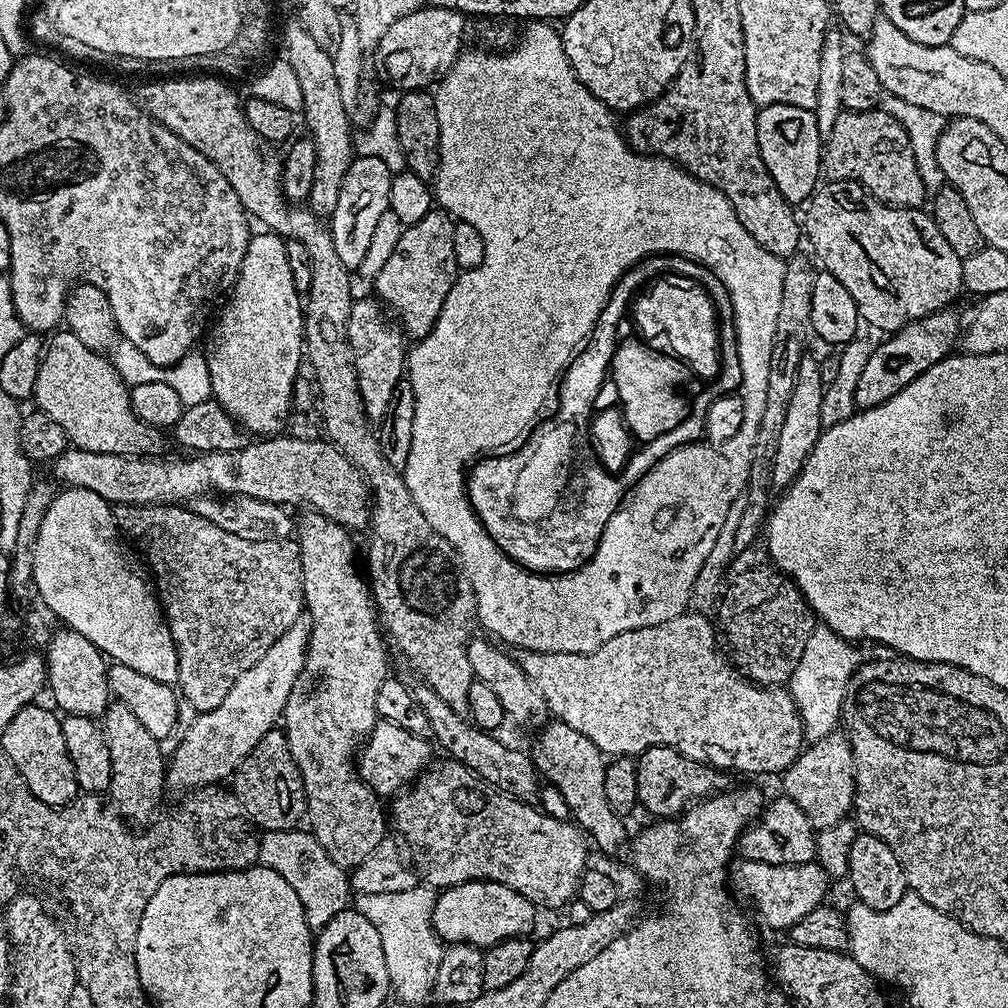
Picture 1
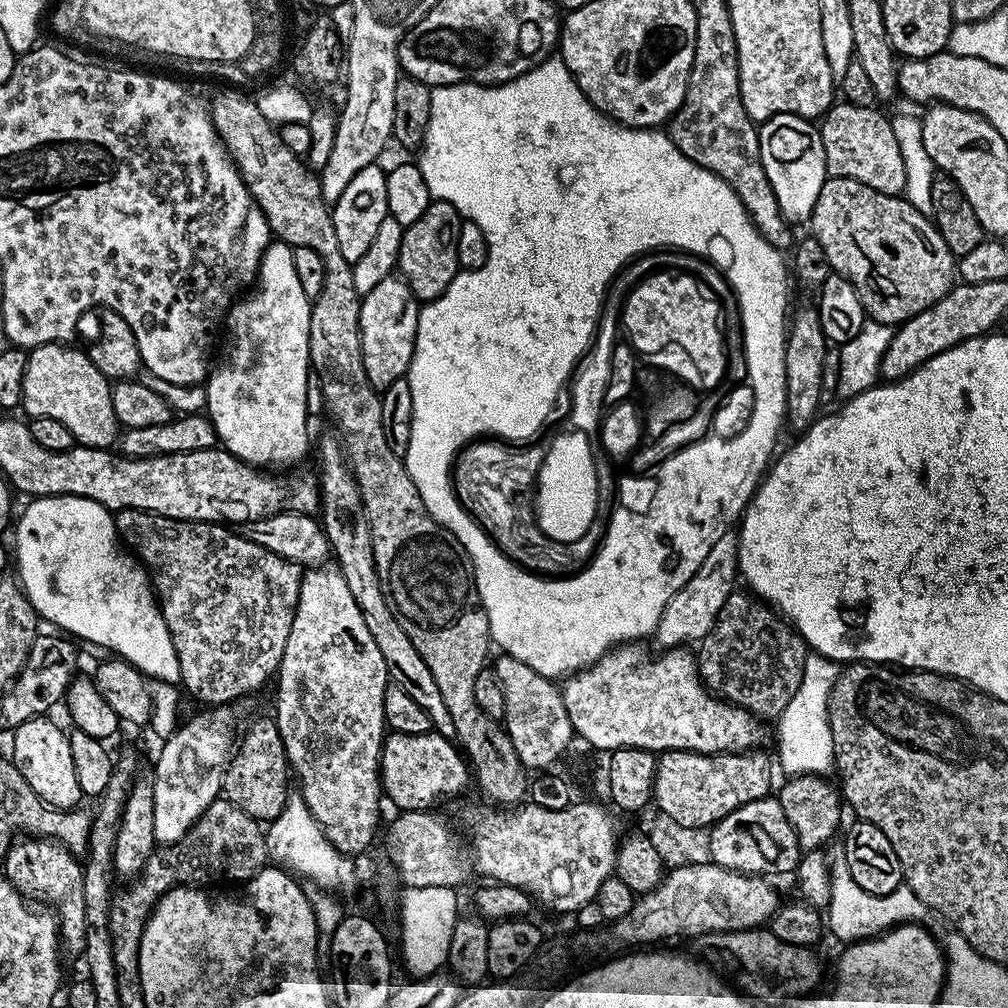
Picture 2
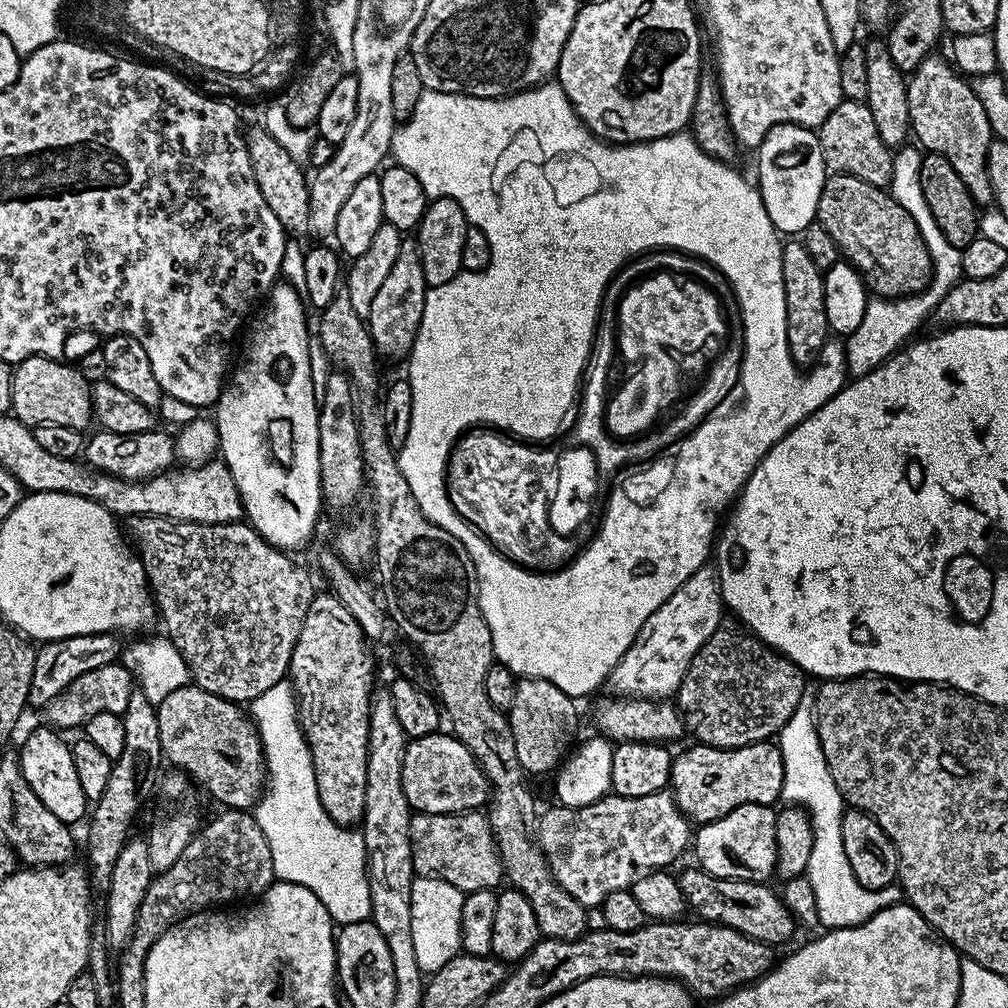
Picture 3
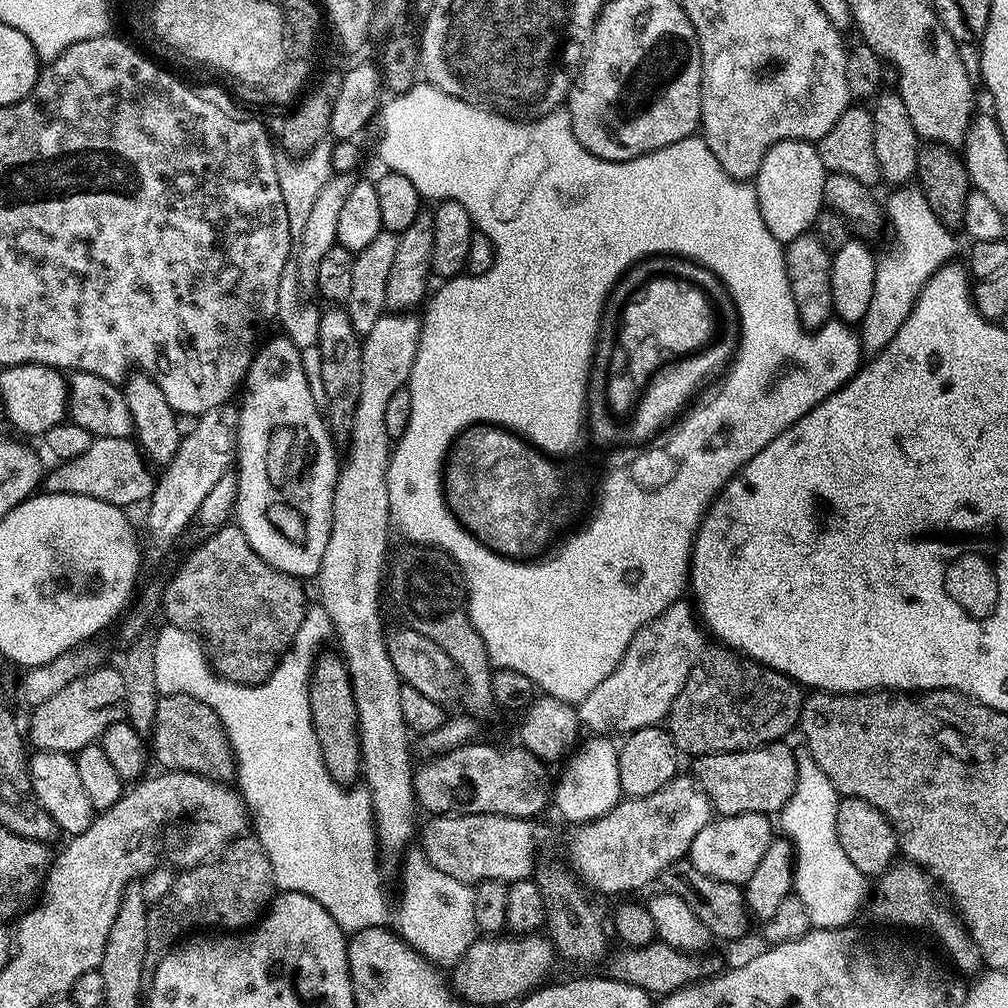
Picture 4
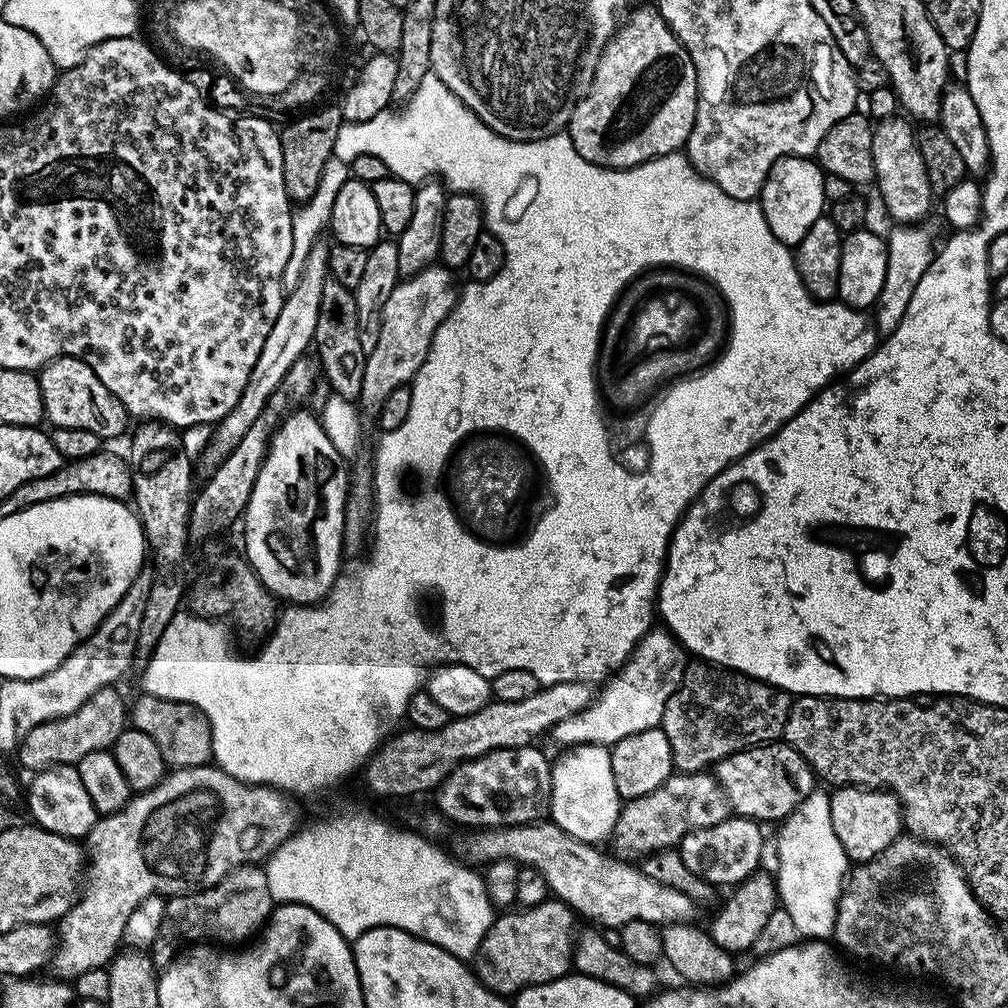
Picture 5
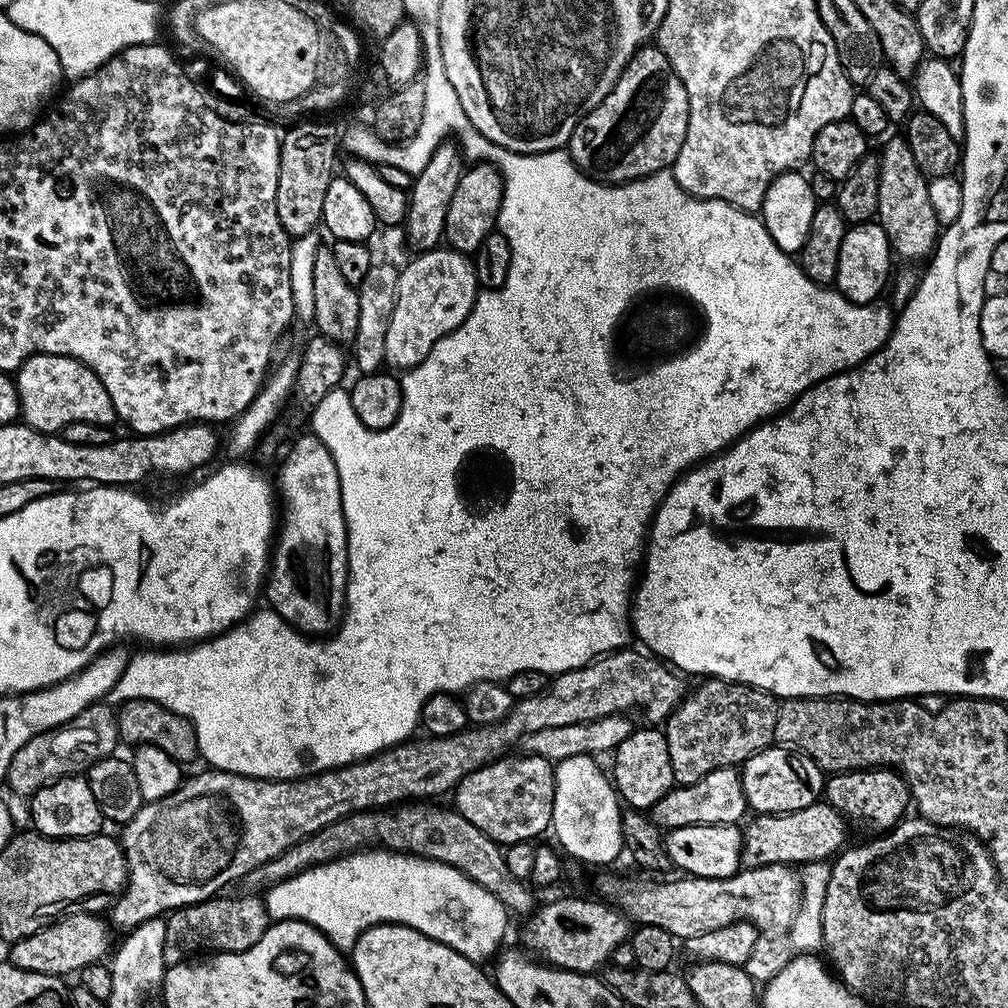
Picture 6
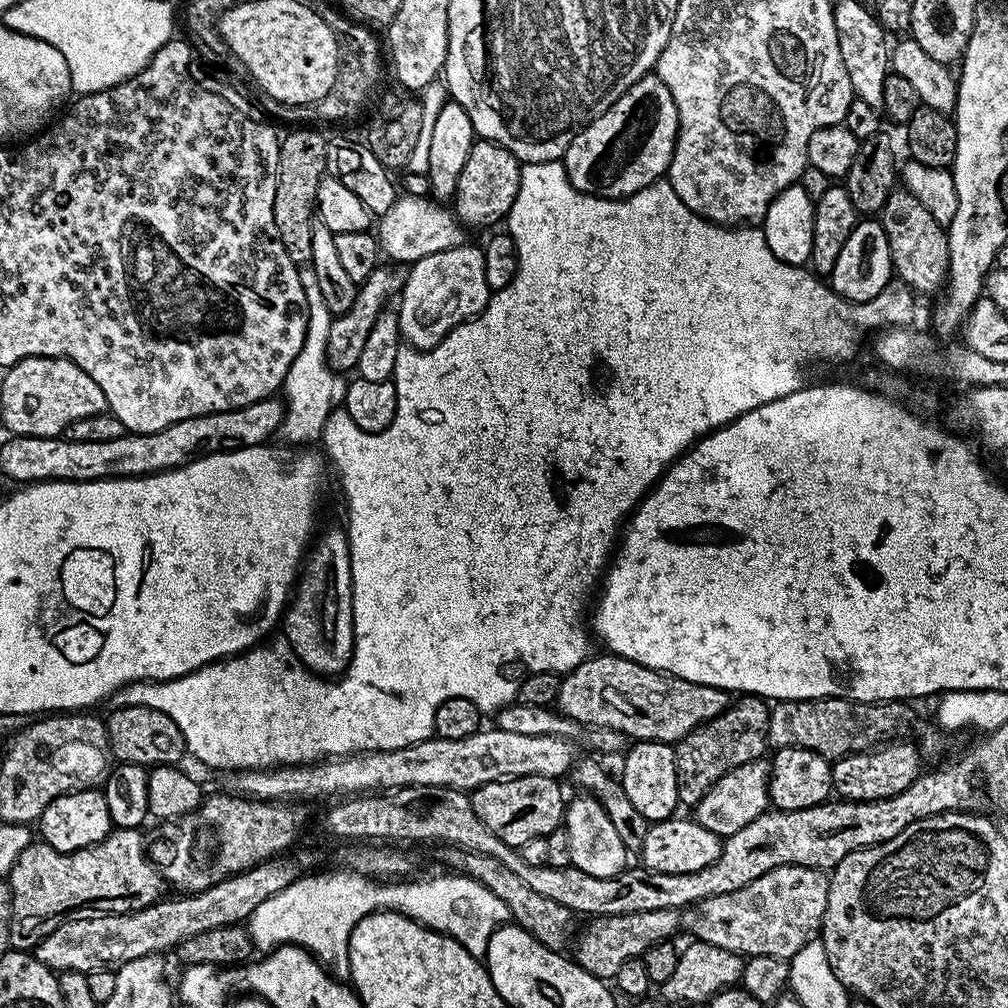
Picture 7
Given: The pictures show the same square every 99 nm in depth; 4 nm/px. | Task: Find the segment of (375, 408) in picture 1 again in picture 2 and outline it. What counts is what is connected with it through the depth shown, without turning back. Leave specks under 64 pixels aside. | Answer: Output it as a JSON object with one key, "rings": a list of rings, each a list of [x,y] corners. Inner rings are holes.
{"rings":[[[399,275],[387,276],[370,294],[366,294],[360,301],[360,337],[362,338],[362,366],[366,366],[366,378],[370,378],[370,386],[383,390],[394,382],[405,379],[408,367],[414,354],[416,345],[416,331],[420,317],[421,301],[410,290],[410,286]]]}

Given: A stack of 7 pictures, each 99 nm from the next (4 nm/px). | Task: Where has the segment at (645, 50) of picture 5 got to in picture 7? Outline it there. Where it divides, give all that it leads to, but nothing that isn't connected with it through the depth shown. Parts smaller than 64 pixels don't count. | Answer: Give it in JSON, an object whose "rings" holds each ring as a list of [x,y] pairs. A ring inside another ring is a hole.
{"rings":[[[655,74],[644,76],[634,86],[630,86],[630,90],[626,90],[626,94],[622,94],[622,98],[618,98],[618,102],[610,106],[610,110],[594,118],[594,122],[587,124],[572,139],[562,157],[568,181],[579,192],[585,192],[591,196],[602,196],[605,200],[622,200],[625,196],[632,196],[667,173],[679,129],[678,106],[674,106],[674,98],[670,90],[659,76]]]}

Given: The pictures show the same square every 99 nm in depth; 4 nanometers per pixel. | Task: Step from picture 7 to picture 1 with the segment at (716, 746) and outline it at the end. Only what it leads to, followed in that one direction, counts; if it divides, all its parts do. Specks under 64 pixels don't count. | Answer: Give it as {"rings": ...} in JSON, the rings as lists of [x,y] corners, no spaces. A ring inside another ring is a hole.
{"rings":[[[767,567],[748,568],[738,573],[732,585],[730,580],[718,600],[718,628],[723,639],[724,636],[728,639],[726,648],[733,665],[753,684],[784,686],[791,681],[818,621],[799,586],[779,567]]]}

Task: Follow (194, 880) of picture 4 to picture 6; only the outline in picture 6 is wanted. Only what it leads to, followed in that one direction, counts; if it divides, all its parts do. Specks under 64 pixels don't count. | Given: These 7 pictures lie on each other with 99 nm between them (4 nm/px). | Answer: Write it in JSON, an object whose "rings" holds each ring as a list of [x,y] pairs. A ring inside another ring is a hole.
{"rings":[[[228,894],[177,908],[166,920],[166,946],[162,946],[165,965],[182,964],[197,954],[213,952],[241,952],[250,950],[266,934],[270,917],[268,907],[256,894],[243,894],[231,900]]]}

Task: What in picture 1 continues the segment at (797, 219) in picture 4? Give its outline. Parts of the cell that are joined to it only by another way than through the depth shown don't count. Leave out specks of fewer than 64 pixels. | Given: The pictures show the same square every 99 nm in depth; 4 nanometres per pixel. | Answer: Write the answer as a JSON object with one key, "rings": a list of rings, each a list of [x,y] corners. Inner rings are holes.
{"rings":[[[766,104],[757,111],[756,129],[758,130],[758,146],[762,154],[762,162],[766,162],[766,170],[774,178],[778,190],[788,199],[788,203],[796,206],[807,201],[818,187],[822,176],[822,137],[816,125],[816,113],[810,108],[786,106],[785,104]]]}

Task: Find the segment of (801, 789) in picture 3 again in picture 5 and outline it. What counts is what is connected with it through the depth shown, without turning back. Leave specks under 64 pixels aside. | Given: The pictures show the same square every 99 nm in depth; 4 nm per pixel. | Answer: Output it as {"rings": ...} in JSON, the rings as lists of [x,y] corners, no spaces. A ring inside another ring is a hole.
{"rings":[[[813,790],[779,825],[780,841],[776,844],[776,895],[804,938],[828,938],[835,933],[836,903],[850,871],[846,850],[842,850],[842,842],[838,842],[830,822],[830,795],[820,791]]]}

